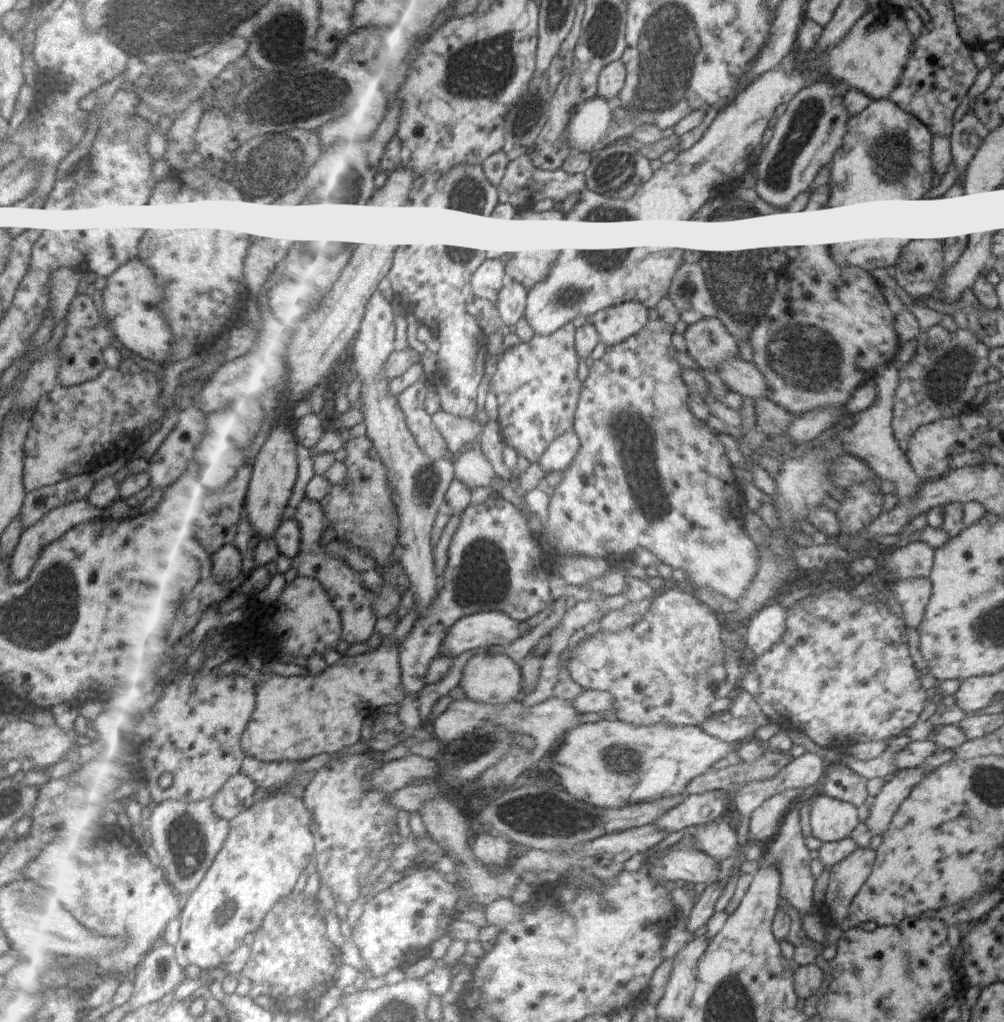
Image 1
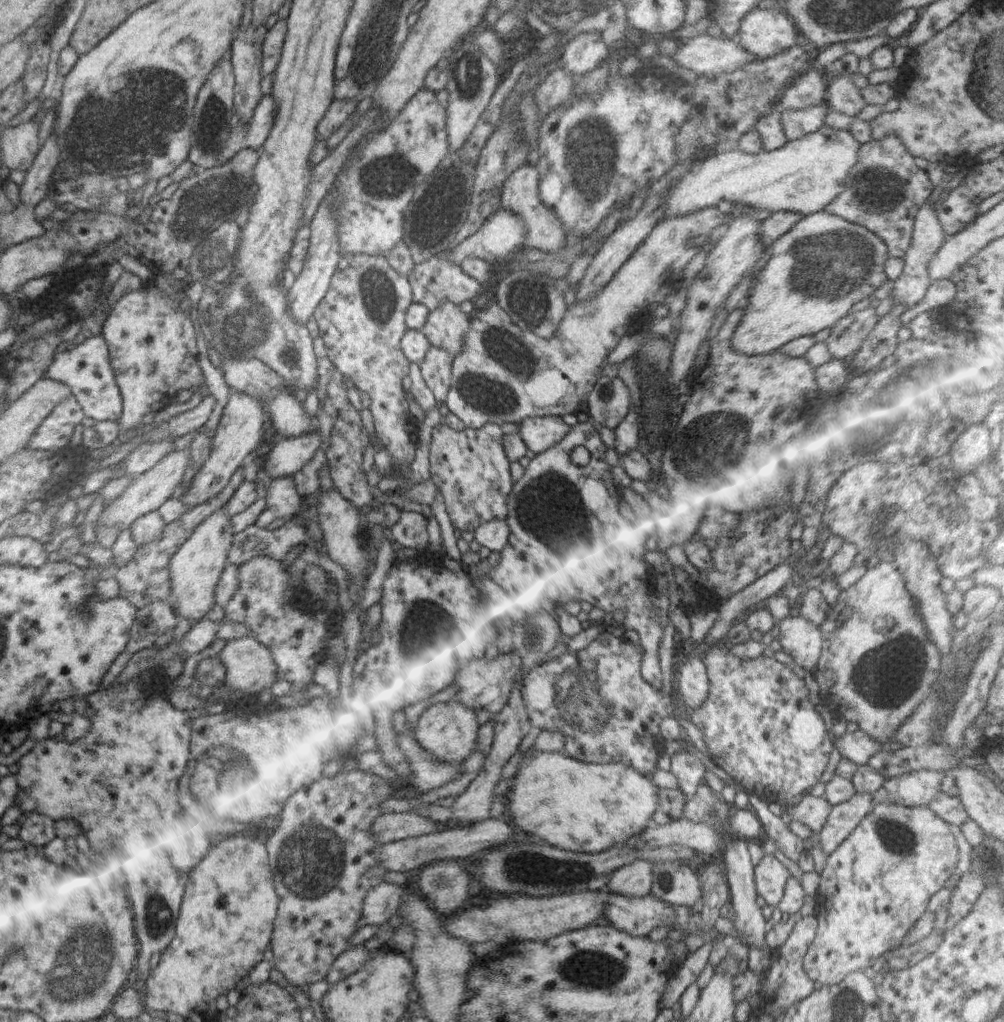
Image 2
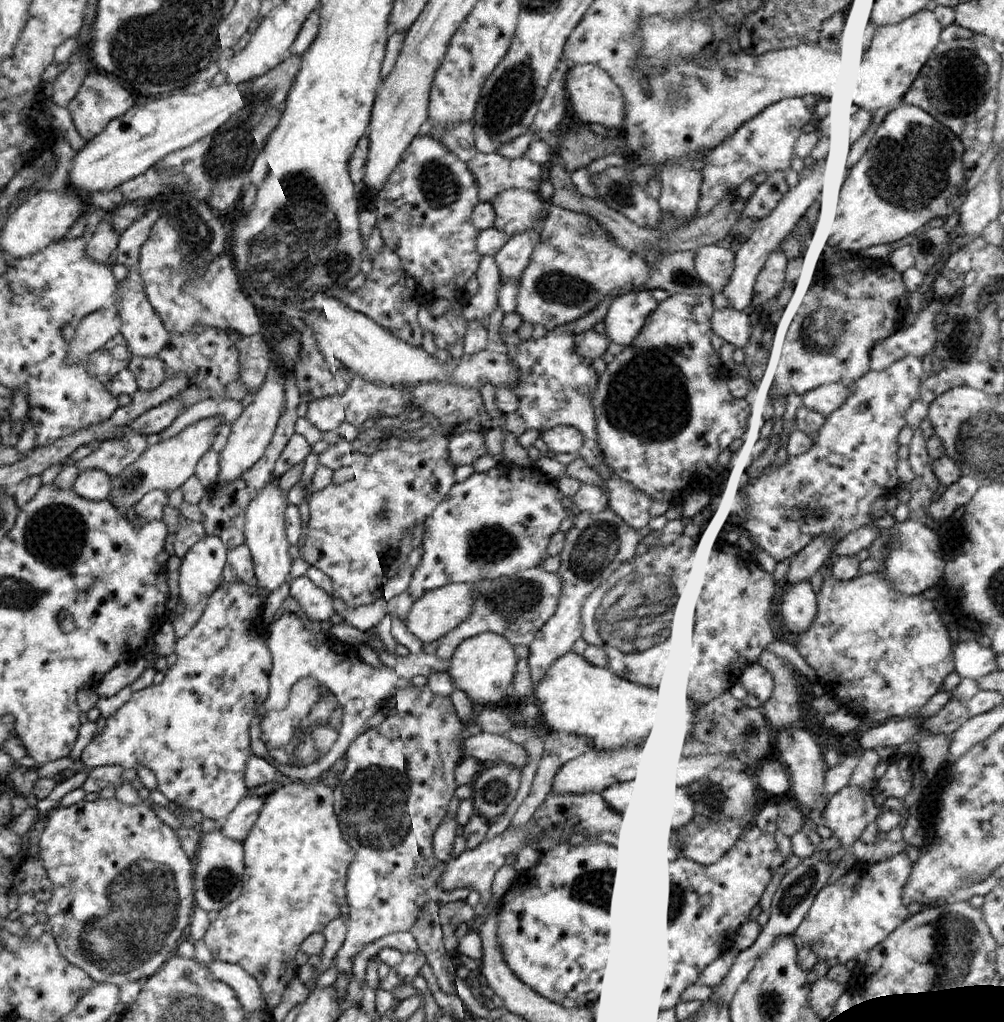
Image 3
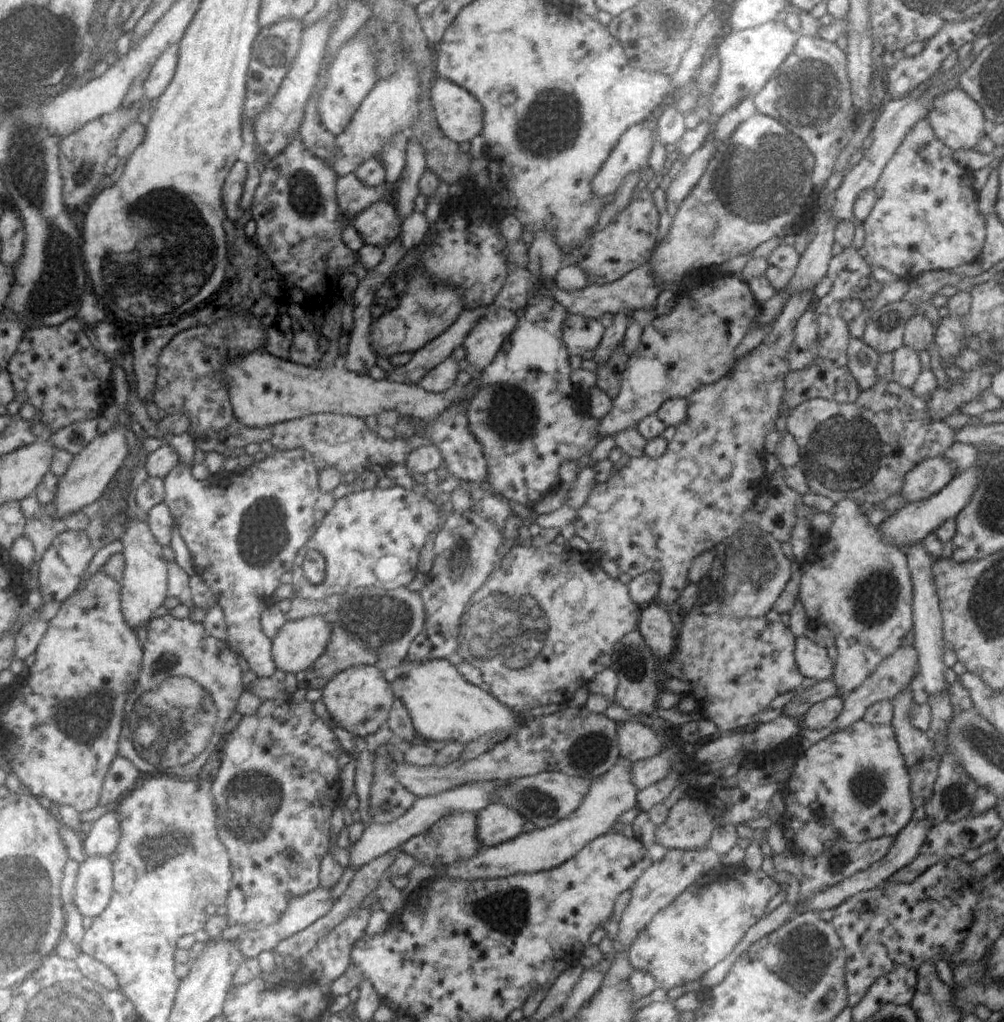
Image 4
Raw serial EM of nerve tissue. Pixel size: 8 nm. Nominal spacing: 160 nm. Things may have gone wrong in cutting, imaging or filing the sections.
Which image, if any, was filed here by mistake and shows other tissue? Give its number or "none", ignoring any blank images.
none

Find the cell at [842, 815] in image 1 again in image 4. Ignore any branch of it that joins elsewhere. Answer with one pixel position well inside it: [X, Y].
[689, 826]

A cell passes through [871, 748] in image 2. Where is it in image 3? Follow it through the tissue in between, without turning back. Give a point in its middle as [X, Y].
[972, 662]

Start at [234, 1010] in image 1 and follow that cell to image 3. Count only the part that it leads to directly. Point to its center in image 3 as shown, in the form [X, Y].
[247, 987]

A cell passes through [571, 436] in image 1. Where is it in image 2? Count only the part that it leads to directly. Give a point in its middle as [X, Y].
[493, 536]

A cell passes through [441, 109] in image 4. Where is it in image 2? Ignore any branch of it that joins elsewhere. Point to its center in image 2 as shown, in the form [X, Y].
[522, 193]

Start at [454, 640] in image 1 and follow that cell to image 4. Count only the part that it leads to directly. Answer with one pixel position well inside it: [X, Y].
[297, 646]

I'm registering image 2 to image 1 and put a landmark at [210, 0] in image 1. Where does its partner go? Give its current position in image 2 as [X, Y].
[157, 108]

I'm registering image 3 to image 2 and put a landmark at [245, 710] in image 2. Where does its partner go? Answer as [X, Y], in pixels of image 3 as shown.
[320, 653]

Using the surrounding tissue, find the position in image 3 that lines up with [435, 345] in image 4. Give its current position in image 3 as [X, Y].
[562, 325]

